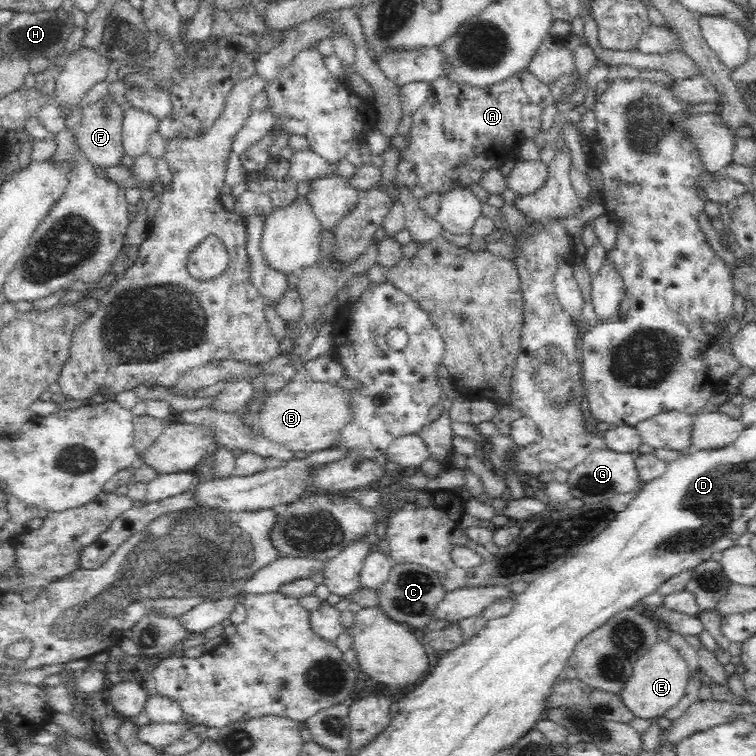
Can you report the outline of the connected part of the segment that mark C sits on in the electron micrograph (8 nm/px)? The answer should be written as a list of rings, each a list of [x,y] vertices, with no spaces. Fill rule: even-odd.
[[[395,563],[386,582],[372,589],[376,590],[376,596],[378,596],[378,610],[390,617],[392,621],[410,624],[419,631],[431,622],[431,611],[447,592],[442,588],[438,573],[418,563]]]

